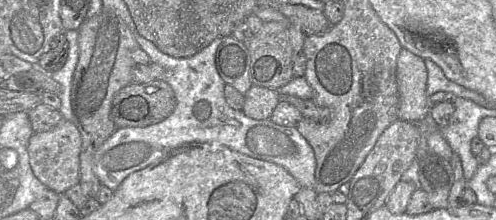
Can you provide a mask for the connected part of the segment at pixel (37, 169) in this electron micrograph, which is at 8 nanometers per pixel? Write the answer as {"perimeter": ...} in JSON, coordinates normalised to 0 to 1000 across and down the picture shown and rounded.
{"perimeter":[[[125,541],[107,586],[71,600],[56,645],[56,705],[69,795],[99,864],[127,886],[139,855],[159,832],[161,691],[165,623],[147,555]]]}

